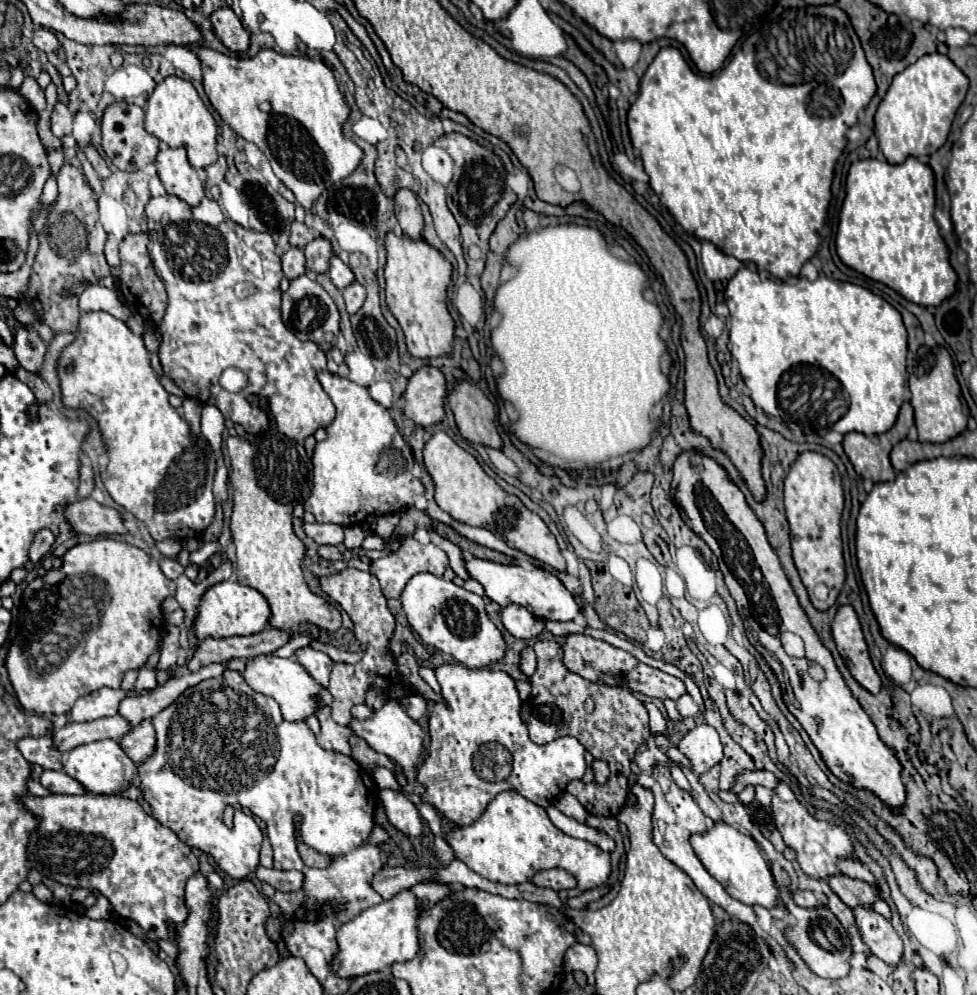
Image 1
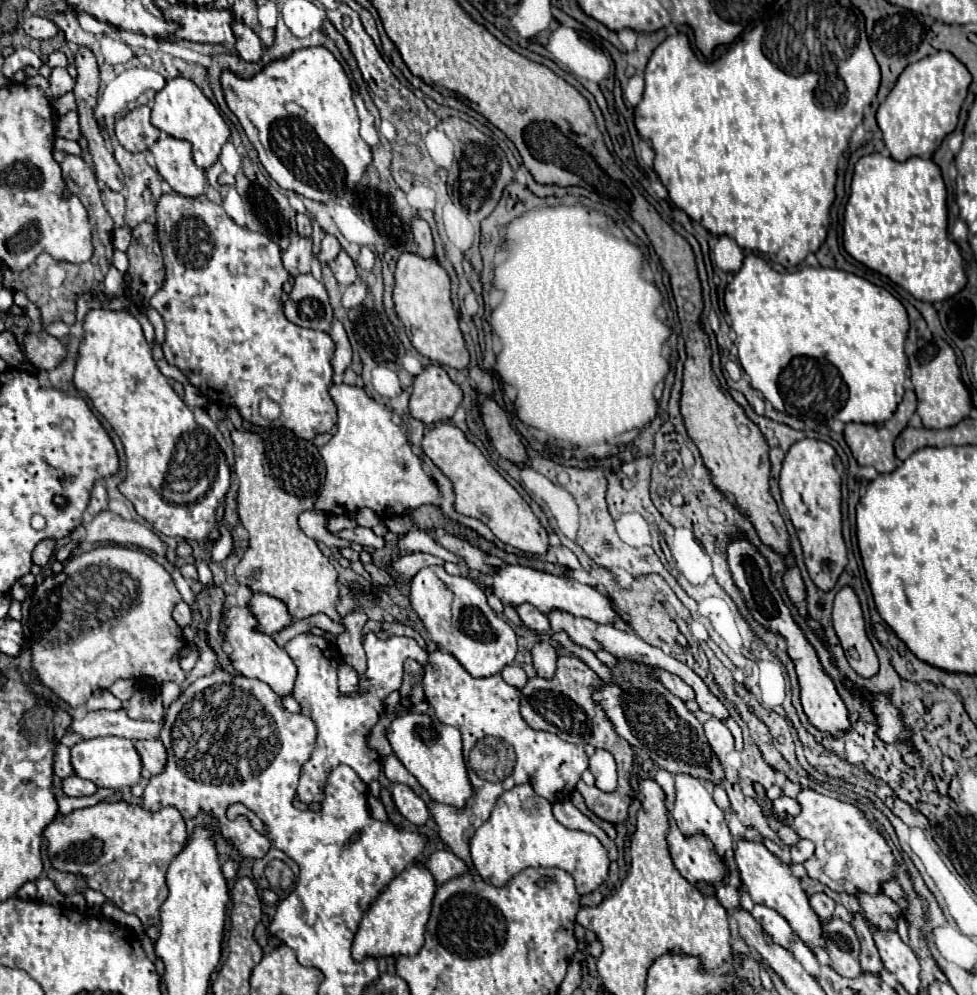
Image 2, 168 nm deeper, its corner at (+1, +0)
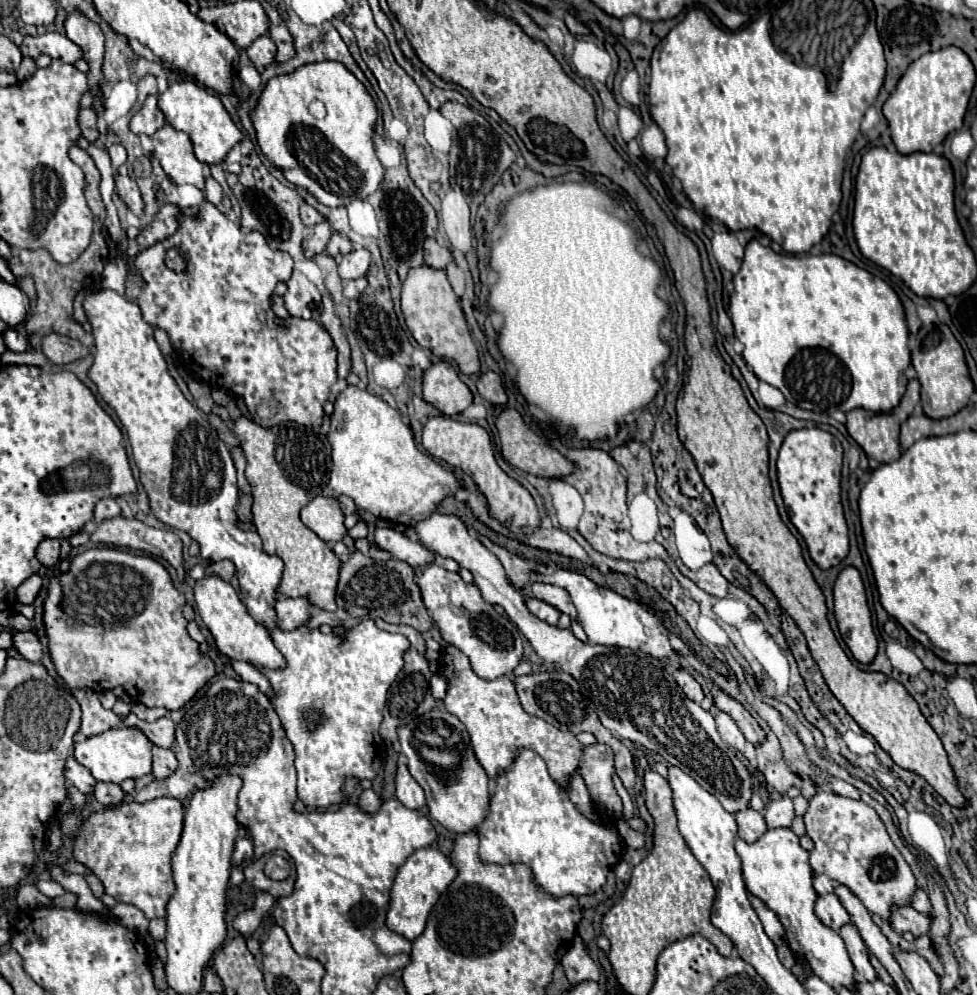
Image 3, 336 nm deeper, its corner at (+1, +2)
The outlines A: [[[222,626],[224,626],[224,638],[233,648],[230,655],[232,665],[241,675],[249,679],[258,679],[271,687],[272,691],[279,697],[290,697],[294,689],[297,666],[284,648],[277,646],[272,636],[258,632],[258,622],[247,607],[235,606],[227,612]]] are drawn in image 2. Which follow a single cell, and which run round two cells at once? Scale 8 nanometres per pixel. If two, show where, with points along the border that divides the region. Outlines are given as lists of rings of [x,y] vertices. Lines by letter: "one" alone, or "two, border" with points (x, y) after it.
A: one

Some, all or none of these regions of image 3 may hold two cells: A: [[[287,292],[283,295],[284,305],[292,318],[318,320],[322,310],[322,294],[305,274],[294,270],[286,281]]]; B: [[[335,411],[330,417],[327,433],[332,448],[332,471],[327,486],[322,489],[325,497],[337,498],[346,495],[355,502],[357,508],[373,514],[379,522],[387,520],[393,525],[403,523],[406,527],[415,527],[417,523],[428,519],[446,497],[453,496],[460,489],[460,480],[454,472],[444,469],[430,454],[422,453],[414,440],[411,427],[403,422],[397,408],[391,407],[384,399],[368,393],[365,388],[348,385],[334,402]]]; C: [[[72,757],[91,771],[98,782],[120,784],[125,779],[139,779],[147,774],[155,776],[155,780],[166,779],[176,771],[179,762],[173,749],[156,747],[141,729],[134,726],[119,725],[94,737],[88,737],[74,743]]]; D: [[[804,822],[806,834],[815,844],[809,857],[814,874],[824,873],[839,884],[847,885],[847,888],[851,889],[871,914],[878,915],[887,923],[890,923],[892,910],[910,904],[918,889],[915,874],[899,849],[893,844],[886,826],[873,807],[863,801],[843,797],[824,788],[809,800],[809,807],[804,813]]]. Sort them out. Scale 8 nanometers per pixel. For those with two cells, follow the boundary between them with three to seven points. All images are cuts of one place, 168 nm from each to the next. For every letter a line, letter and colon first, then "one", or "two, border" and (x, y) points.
A: one
B: one
C: two, border (154, 746), (151, 752), (152, 773)
D: one

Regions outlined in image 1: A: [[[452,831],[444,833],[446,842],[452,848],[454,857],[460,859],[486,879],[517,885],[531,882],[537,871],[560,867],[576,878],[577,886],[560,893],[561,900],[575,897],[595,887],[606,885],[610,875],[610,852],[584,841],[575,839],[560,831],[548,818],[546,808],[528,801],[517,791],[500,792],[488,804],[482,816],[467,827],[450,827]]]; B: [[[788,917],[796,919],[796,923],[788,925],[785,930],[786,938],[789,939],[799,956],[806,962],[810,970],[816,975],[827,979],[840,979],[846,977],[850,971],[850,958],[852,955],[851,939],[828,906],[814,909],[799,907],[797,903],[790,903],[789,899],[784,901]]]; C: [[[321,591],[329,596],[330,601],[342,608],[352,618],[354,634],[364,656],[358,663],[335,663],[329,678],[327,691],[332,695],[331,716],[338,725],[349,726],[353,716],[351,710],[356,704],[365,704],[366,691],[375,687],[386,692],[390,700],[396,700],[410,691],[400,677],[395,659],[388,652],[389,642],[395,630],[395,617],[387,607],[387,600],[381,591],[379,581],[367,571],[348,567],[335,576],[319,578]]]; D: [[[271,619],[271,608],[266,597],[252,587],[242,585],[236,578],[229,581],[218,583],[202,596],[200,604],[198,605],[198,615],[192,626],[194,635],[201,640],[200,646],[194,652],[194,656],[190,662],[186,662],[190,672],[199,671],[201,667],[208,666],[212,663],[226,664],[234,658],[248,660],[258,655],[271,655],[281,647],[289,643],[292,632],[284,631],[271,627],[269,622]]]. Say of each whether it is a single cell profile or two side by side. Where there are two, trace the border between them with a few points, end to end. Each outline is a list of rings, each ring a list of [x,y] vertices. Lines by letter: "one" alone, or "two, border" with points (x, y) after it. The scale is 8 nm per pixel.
A: one
B: one
C: one
D: two, border (269, 624), (253, 634), (217, 638), (209, 637), (201, 640)

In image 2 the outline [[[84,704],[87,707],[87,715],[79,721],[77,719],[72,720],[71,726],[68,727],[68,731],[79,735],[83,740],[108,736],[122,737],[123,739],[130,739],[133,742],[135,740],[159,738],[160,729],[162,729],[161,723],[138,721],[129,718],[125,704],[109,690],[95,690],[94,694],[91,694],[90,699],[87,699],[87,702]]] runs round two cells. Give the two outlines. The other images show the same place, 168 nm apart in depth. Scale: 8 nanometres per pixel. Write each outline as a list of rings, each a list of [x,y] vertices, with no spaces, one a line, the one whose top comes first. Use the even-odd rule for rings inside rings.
[[[95,690],[94,694],[91,694],[90,699],[87,699],[84,704],[88,712],[99,710],[115,711],[125,707],[125,704],[109,690]]]
[[[125,707],[115,711],[88,712],[79,721],[72,720],[71,726],[68,727],[68,731],[79,735],[83,740],[114,736],[130,739],[133,742],[135,740],[158,739],[160,729],[162,729],[161,723],[129,718]]]

